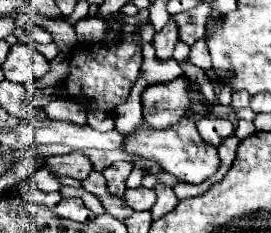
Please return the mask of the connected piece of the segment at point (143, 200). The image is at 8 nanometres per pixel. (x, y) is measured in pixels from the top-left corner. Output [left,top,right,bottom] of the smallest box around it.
[124,187,156,211]

